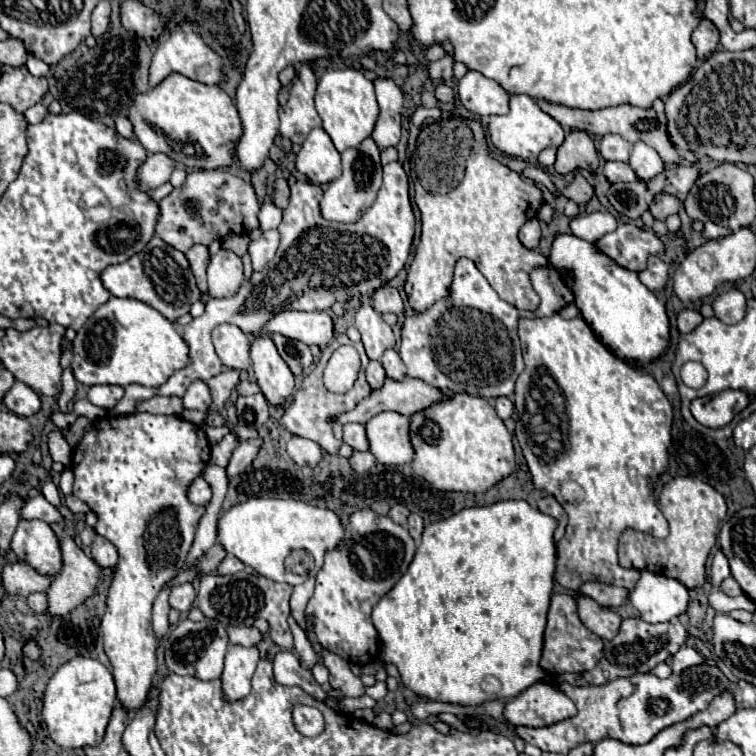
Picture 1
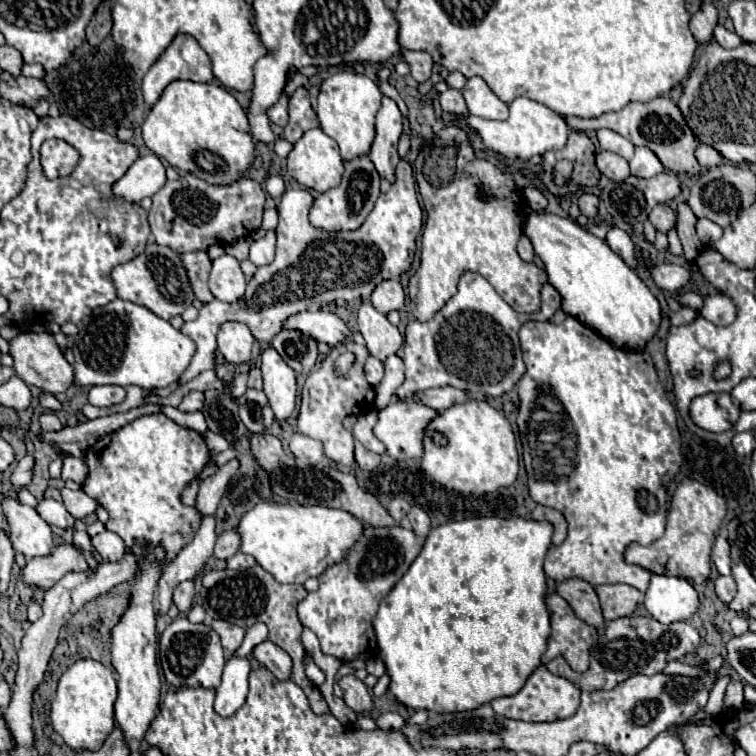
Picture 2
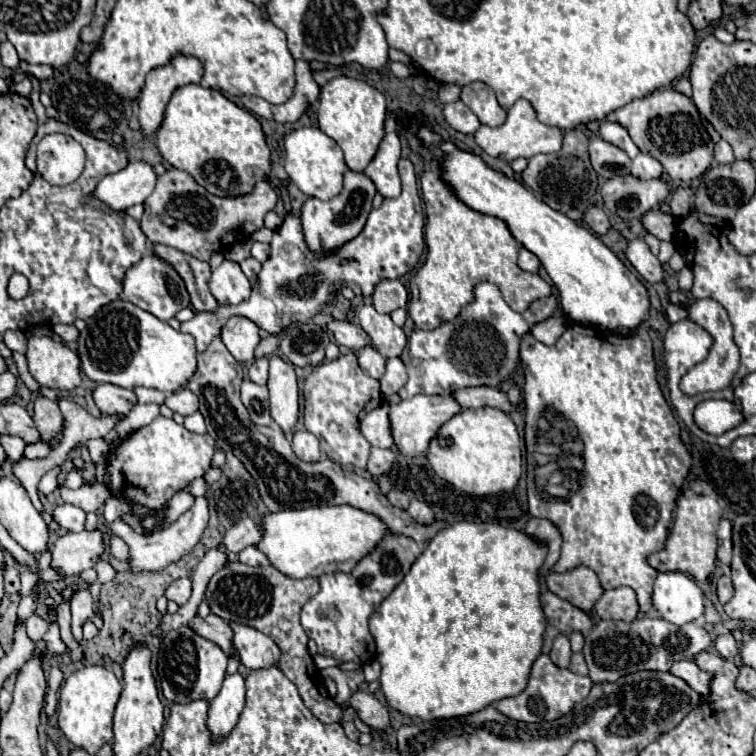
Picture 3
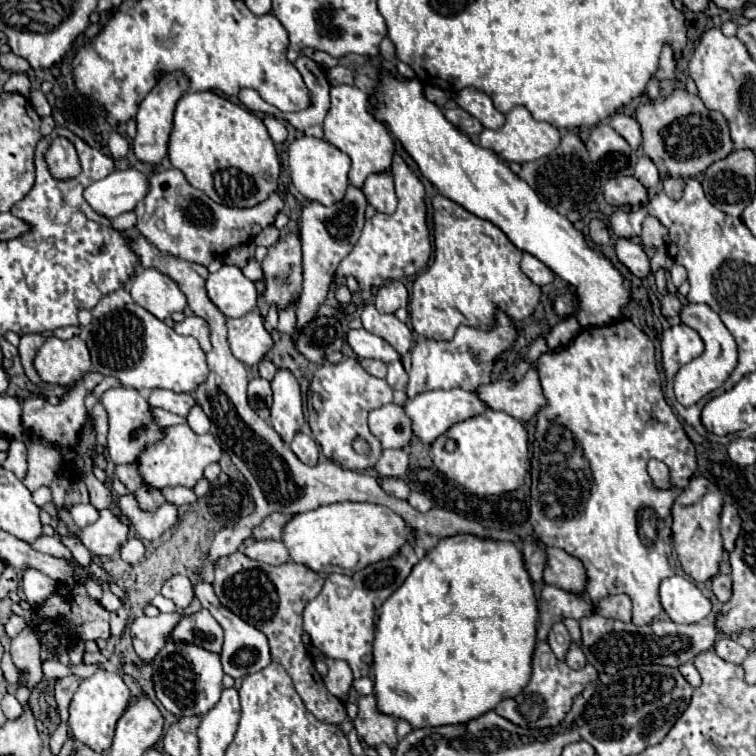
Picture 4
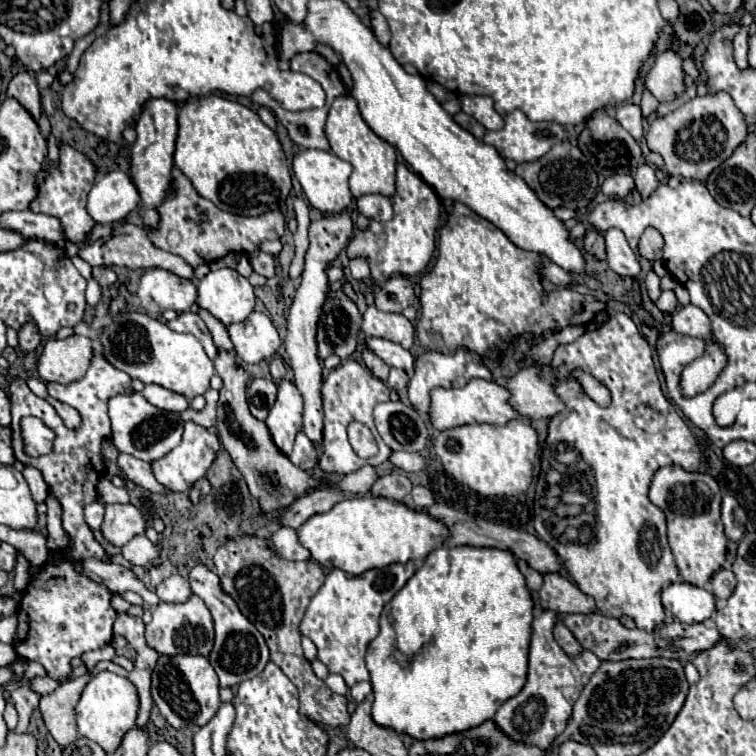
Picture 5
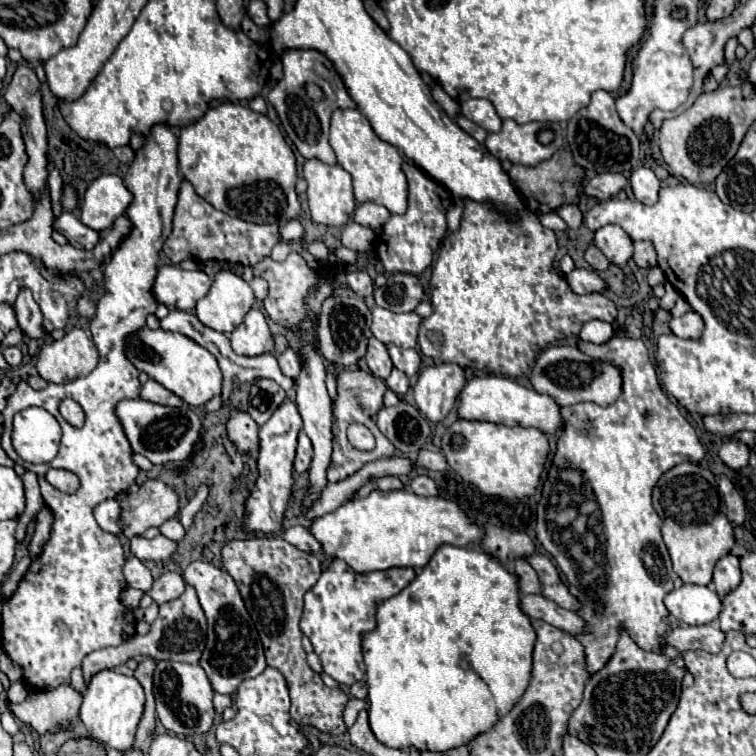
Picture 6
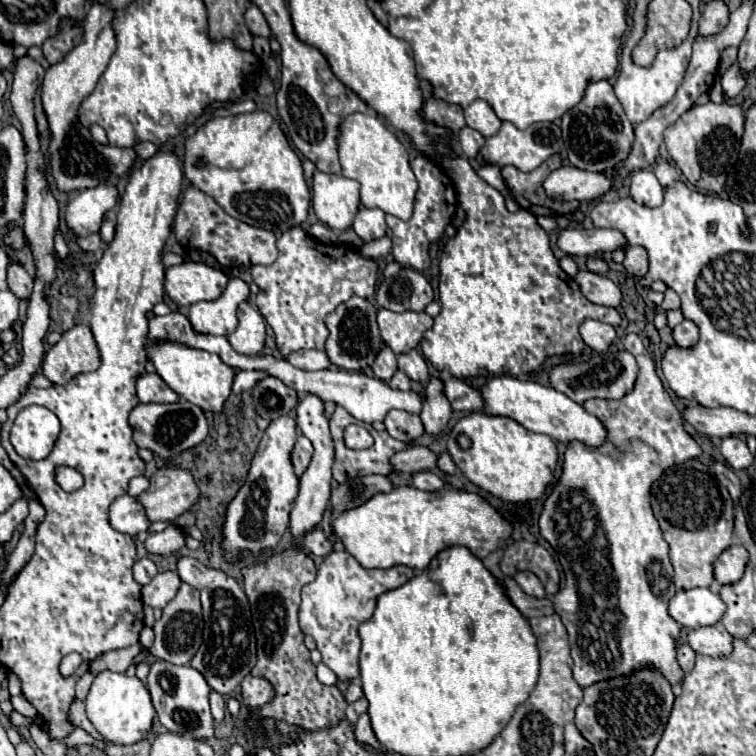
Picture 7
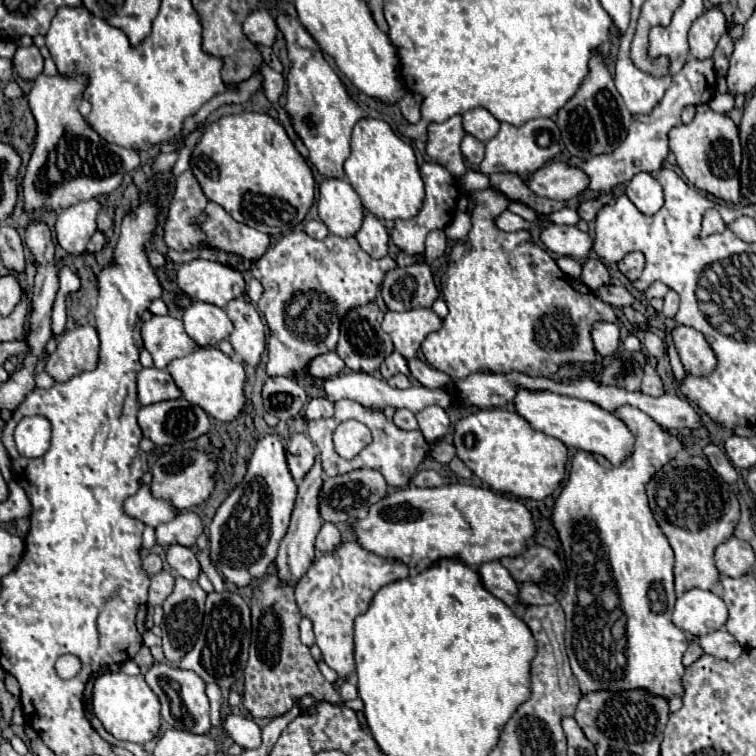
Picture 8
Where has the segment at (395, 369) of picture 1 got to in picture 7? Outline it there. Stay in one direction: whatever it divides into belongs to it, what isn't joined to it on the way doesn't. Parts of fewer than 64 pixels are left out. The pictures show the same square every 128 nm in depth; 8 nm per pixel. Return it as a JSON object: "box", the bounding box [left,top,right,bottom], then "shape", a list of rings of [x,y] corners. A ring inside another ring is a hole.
{"box":[388,370,410,390],"shape":[[[398,370],[398,372],[392,376],[392,380],[388,382],[388,386],[390,386],[390,388],[398,388],[398,390],[410,390],[410,378],[408,378],[402,370]]]}

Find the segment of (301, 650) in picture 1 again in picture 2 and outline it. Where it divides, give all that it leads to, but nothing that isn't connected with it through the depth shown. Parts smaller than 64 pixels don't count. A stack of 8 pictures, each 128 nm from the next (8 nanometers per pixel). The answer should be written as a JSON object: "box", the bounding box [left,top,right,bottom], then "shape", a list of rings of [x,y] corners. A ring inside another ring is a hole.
{"box":[304,654,326,686],"shape":[[[306,654],[304,664],[306,664],[306,676],[308,676],[316,686],[322,686],[324,680],[326,680],[326,676],[324,676],[324,672],[314,664],[314,660],[312,660],[308,654]]]}

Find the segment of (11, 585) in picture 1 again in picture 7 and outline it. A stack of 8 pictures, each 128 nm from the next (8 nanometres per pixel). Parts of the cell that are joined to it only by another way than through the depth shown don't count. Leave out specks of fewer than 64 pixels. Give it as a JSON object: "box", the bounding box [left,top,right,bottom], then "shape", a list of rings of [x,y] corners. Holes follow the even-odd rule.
{"box":[138,466,200,522],"shape":[[[166,466],[152,474],[148,490],[144,490],[138,500],[146,508],[146,514],[152,522],[174,522],[196,504],[198,496],[200,490],[188,470]]]}

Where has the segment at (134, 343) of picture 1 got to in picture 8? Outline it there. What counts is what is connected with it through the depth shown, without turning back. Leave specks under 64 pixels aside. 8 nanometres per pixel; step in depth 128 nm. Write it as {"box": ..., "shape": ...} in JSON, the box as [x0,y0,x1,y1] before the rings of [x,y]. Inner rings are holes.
{"box":[168,348,246,422],"shape":[[[198,348],[196,352],[172,360],[168,364],[168,372],[176,380],[178,388],[182,390],[182,396],[204,408],[210,416],[214,416],[220,422],[232,422],[244,408],[246,396],[244,396],[244,384],[246,384],[246,372],[242,362],[226,356],[220,352],[220,348]]]}

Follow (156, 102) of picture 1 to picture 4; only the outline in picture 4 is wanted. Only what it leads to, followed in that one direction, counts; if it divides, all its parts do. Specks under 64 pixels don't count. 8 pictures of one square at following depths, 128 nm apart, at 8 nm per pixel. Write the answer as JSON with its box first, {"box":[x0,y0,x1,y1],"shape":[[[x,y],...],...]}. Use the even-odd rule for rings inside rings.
{"box":[168,92,280,208],"shape":[[[186,92],[174,112],[174,126],[168,142],[168,160],[174,168],[184,172],[186,180],[210,196],[214,202],[230,208],[252,208],[270,194],[278,190],[280,178],[280,160],[274,148],[274,142],[260,116],[252,114],[248,108],[238,106],[214,92]]]}

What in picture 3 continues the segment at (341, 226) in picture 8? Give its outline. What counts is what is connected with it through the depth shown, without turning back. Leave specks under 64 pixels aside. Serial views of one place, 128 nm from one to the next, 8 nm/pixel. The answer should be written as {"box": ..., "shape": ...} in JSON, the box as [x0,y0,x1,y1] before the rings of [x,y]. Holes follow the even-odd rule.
{"box":[284,126,348,200],"shape":[[[312,126],[298,128],[286,138],[284,150],[286,150],[284,168],[290,176],[290,182],[294,182],[300,188],[300,192],[320,200],[330,200],[340,194],[342,176],[348,170],[348,166],[344,162],[342,148],[330,136],[326,136],[322,130]]]}

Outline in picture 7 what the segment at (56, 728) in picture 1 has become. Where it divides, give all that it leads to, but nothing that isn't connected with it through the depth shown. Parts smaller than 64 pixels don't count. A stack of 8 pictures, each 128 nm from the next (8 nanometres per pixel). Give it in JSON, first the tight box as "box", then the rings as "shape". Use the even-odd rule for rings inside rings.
{"box":[84,672,156,744],"shape":[[[100,672],[92,682],[84,704],[90,722],[108,742],[114,744],[136,744],[144,740],[152,730],[152,720],[156,716],[150,692],[144,682],[140,682],[136,676],[130,678],[118,672]]]}

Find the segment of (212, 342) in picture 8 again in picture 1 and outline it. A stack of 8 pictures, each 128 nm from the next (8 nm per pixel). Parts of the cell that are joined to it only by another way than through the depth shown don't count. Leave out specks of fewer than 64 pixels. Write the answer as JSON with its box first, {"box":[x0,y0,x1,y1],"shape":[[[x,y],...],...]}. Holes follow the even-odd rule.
{"box":[208,250,242,298],"shape":[[[220,250],[208,264],[208,294],[212,298],[234,296],[242,278],[242,260],[230,250]]]}

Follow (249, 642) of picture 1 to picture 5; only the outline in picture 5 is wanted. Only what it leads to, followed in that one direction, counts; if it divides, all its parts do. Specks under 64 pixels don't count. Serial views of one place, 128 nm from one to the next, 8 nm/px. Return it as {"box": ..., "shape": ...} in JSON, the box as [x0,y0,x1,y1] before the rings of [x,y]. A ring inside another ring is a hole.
{"box":[146,594,214,656],"shape":[[[192,594],[184,604],[160,602],[152,610],[152,622],[146,626],[146,644],[162,656],[178,656],[178,654],[208,656],[214,644],[214,626],[204,600]]]}

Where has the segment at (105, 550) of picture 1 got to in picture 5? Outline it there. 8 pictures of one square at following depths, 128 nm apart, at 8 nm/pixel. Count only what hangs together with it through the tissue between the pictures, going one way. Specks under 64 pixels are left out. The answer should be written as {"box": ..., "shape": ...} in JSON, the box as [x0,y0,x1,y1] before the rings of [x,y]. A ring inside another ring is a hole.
{"box":[122,534,160,566],"shape":[[[144,534],[134,536],[128,544],[122,546],[124,558],[134,566],[144,566],[160,556],[160,544],[152,544]]]}

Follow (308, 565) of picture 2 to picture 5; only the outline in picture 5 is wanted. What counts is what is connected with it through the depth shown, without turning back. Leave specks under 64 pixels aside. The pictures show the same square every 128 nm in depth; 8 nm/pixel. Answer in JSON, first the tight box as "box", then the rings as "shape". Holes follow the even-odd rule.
{"box":[298,496,448,576],"shape":[[[364,496],[342,500],[330,512],[314,514],[298,528],[298,540],[310,550],[312,560],[320,566],[340,568],[348,574],[360,576],[372,568],[424,560],[428,552],[448,540],[448,528],[444,528],[440,520],[432,520],[426,512],[408,508],[404,502]]]}

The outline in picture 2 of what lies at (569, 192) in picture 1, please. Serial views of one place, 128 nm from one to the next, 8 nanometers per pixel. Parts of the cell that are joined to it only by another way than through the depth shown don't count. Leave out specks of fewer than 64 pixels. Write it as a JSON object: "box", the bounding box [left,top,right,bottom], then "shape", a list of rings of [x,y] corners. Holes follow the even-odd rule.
{"box":[522,187,598,218],"shape":[[[524,187],[522,188],[523,196],[525,197],[528,205],[535,212],[543,212],[546,208],[548,201],[538,190],[534,188]],[[584,194],[580,196],[578,200],[578,206],[580,206],[580,212],[586,216],[586,218],[596,218],[598,216],[598,198],[594,194]]]}

